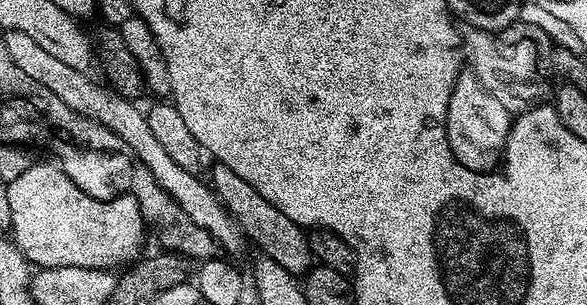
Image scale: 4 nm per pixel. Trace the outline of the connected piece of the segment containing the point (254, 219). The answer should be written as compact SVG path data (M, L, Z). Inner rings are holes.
M212 162L210 166L209 186L214 191L215 198L239 224L239 229L244 236L250 242L252 239L263 250L260 252L266 258L277 261L277 265L281 265L281 269L285 269L290 275L302 276L313 263L310 245L307 243L308 232L296 220L285 217L285 213L281 213L281 209L277 209L269 201L265 201L265 197L261 197L261 193L257 193L257 189L253 189L253 185L249 185L249 181L241 181L241 177L237 177L237 173L233 173L233 169L229 169L229 165Z

